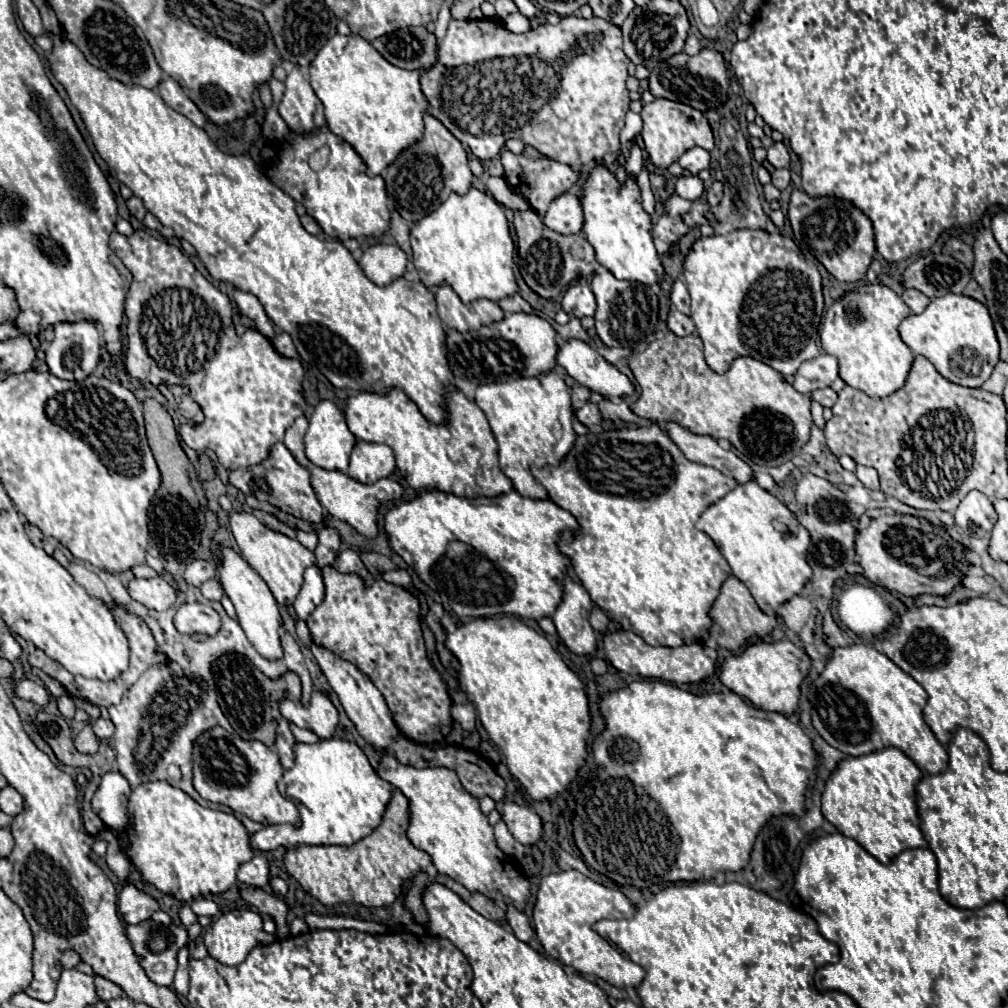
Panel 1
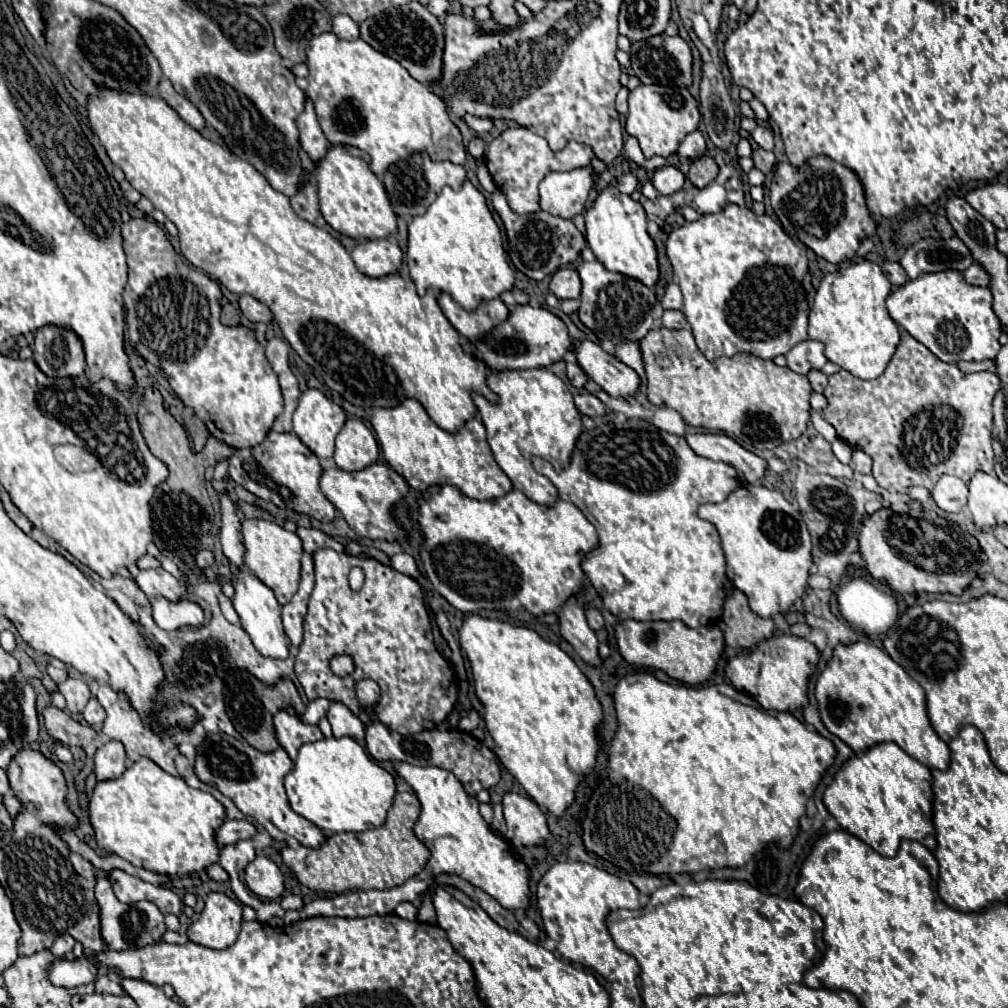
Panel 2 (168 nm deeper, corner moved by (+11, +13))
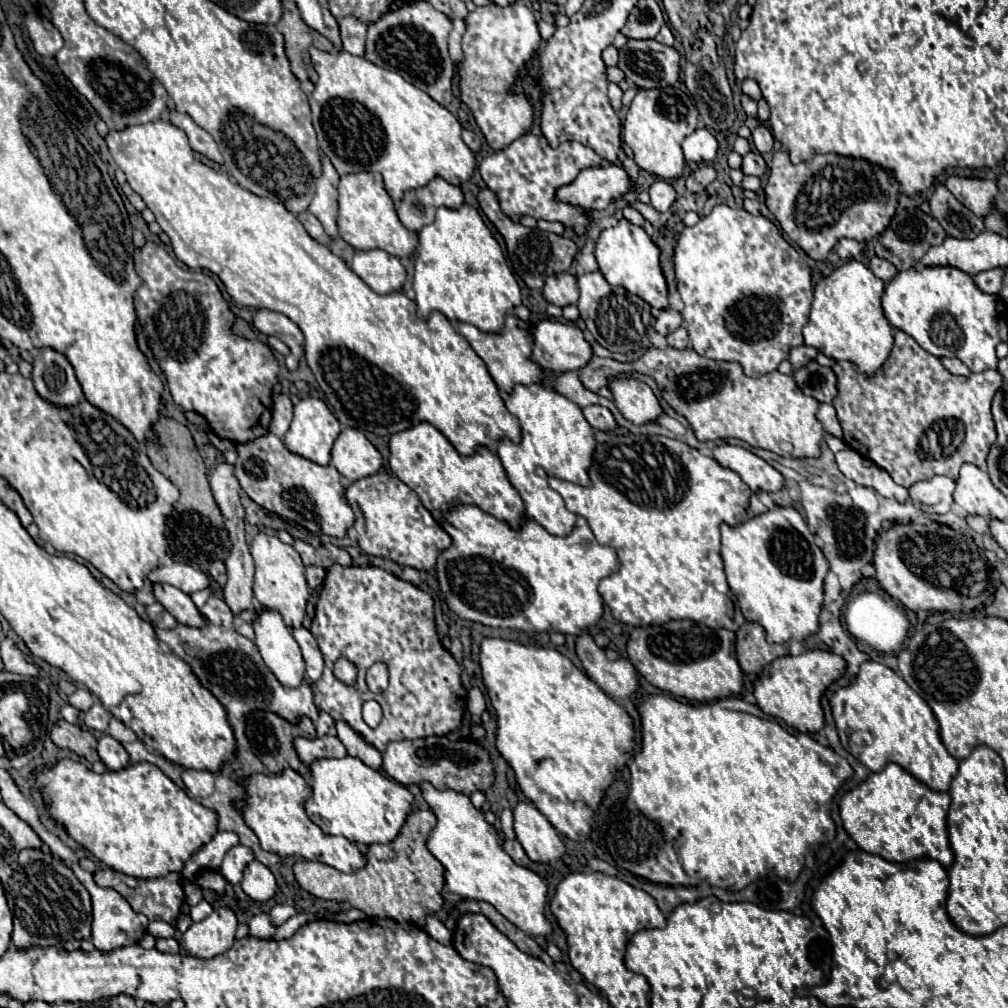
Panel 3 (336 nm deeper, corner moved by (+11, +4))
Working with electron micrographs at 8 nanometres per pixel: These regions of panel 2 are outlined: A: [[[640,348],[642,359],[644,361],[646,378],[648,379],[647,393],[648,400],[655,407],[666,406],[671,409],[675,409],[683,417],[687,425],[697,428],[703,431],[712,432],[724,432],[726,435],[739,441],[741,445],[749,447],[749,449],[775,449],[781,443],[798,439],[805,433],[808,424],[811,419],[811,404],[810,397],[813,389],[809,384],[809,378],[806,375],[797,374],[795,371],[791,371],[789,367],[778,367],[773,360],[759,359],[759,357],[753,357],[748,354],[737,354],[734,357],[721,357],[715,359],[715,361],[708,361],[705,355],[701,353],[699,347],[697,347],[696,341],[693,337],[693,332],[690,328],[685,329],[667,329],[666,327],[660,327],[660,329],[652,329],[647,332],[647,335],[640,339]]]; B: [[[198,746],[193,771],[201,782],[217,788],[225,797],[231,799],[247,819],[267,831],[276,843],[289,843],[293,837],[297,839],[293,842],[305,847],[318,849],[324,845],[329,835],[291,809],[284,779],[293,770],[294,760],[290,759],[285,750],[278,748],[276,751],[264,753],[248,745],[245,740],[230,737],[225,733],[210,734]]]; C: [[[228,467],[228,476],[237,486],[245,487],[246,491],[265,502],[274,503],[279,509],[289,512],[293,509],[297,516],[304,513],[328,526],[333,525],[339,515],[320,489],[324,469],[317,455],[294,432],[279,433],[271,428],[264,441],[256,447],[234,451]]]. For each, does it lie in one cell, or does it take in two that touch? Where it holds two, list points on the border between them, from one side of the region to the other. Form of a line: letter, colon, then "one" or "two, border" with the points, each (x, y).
A: one
B: one
C: one

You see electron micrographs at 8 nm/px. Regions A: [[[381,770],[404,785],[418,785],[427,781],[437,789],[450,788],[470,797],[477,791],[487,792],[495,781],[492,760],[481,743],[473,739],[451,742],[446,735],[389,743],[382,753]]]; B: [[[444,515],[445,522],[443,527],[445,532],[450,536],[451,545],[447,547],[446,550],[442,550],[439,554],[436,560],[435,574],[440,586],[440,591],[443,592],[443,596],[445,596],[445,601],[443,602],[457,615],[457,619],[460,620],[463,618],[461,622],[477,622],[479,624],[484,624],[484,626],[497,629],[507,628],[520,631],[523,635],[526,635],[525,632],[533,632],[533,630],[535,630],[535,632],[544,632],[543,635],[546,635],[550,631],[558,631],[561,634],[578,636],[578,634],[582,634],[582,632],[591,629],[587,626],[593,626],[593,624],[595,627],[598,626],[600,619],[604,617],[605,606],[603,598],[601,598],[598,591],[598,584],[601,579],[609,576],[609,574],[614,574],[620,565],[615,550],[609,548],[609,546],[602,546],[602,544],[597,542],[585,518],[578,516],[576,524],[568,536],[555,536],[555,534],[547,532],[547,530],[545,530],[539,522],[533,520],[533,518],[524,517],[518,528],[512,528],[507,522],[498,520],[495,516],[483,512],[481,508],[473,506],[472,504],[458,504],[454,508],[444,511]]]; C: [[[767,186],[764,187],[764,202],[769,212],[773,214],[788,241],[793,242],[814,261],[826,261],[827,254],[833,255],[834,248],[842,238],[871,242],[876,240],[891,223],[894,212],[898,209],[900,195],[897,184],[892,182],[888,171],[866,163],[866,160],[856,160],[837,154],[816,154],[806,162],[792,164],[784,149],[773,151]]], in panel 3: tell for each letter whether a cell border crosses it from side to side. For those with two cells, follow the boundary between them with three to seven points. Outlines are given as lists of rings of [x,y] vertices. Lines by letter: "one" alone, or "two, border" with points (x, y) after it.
A: one
B: one
C: one

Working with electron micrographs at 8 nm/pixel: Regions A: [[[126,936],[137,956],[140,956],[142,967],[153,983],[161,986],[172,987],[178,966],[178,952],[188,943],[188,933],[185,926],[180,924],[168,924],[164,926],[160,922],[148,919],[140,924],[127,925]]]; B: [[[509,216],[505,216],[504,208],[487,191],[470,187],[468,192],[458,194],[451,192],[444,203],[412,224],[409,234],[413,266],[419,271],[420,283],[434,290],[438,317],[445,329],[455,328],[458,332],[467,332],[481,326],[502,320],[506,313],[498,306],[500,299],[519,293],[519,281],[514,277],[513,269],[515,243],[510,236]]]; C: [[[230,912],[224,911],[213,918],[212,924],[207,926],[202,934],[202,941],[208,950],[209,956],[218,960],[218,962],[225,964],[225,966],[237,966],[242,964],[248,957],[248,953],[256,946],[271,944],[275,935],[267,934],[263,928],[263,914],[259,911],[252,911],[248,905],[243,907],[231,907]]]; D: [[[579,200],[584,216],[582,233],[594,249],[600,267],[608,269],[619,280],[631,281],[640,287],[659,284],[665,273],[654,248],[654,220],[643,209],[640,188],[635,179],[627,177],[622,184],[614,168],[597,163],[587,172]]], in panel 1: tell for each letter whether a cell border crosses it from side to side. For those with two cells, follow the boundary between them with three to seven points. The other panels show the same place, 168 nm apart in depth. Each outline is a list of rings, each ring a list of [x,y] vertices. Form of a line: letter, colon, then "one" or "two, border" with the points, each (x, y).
A: one
B: two, border (434, 289), (440, 283), (445, 282), (465, 303), (479, 297), (486, 297), (496, 302)
C: one
D: one

